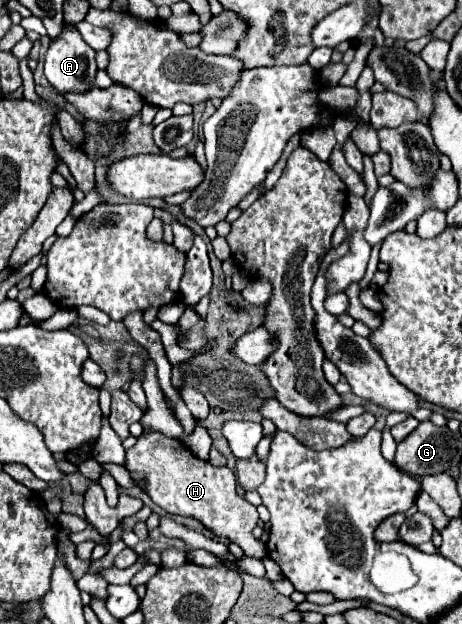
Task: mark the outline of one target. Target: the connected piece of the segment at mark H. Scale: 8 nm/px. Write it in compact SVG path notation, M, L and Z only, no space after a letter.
M144 430L138 442L126 450L126 468L136 486L146 484L146 494L162 510L200 520L216 538L238 544L246 556L266 556L266 544L252 536L252 530L258 524L256 506L238 496L236 476L230 468L214 468L210 462L204 462L186 450L180 440L154 430Z

